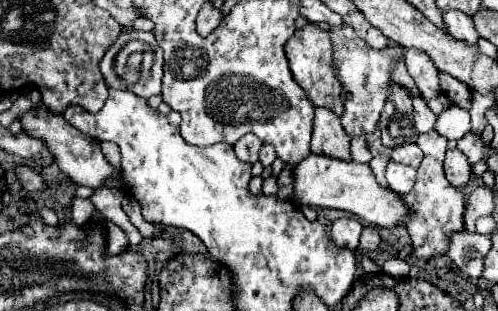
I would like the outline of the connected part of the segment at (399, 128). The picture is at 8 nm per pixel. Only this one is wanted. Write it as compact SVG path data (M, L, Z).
M393 85L391 99L385 105L385 111L379 121L381 143L385 147L397 147L405 143L415 143L419 131L413 123L413 107L407 91L399 85Z

